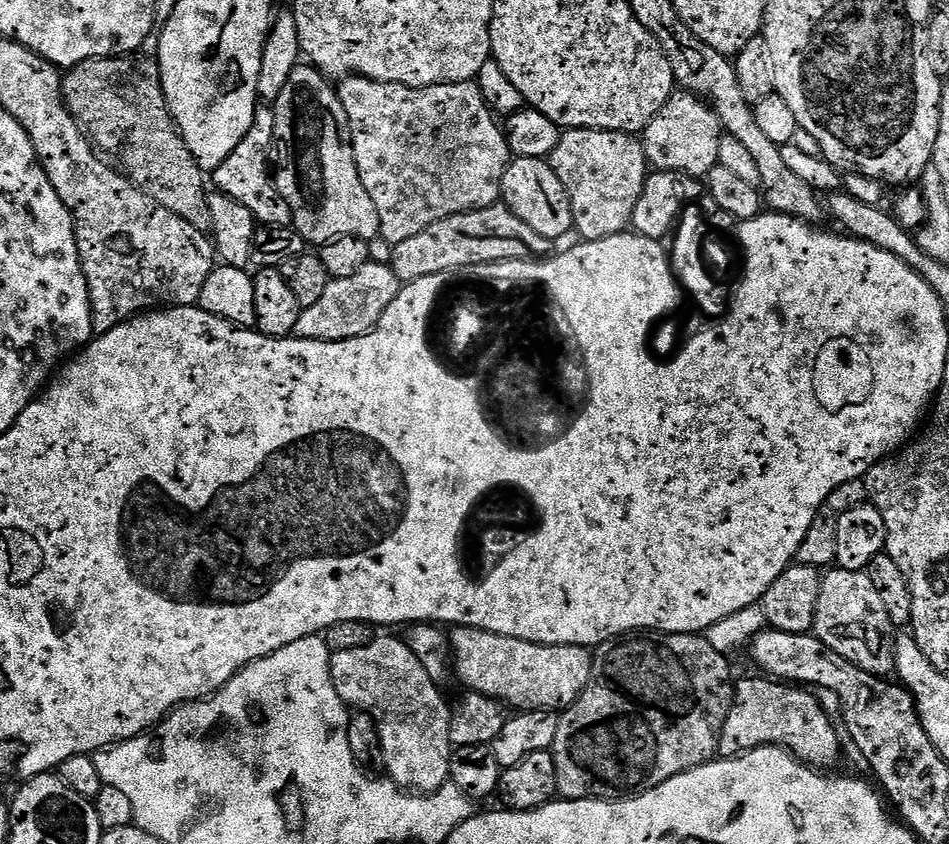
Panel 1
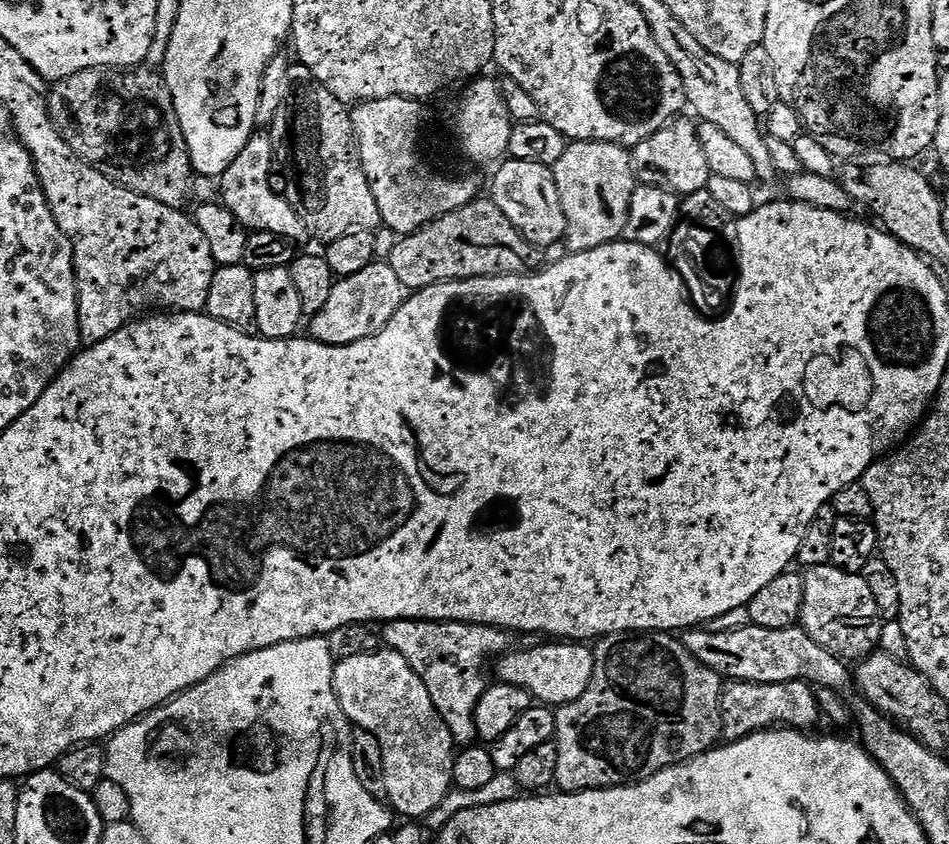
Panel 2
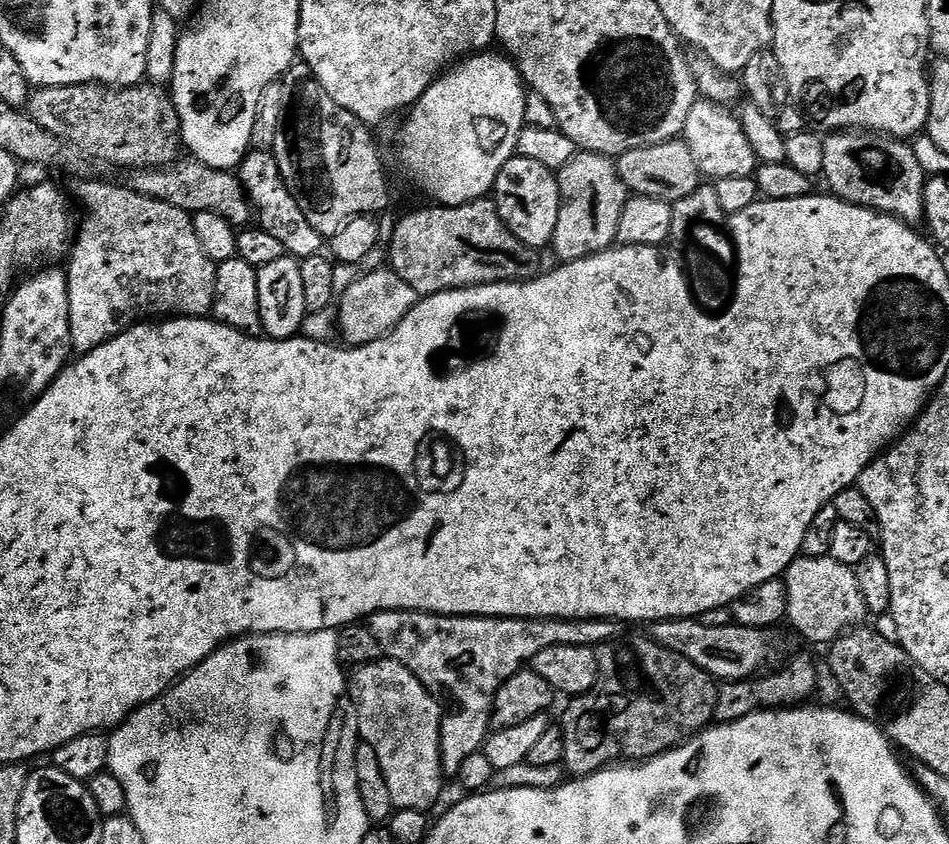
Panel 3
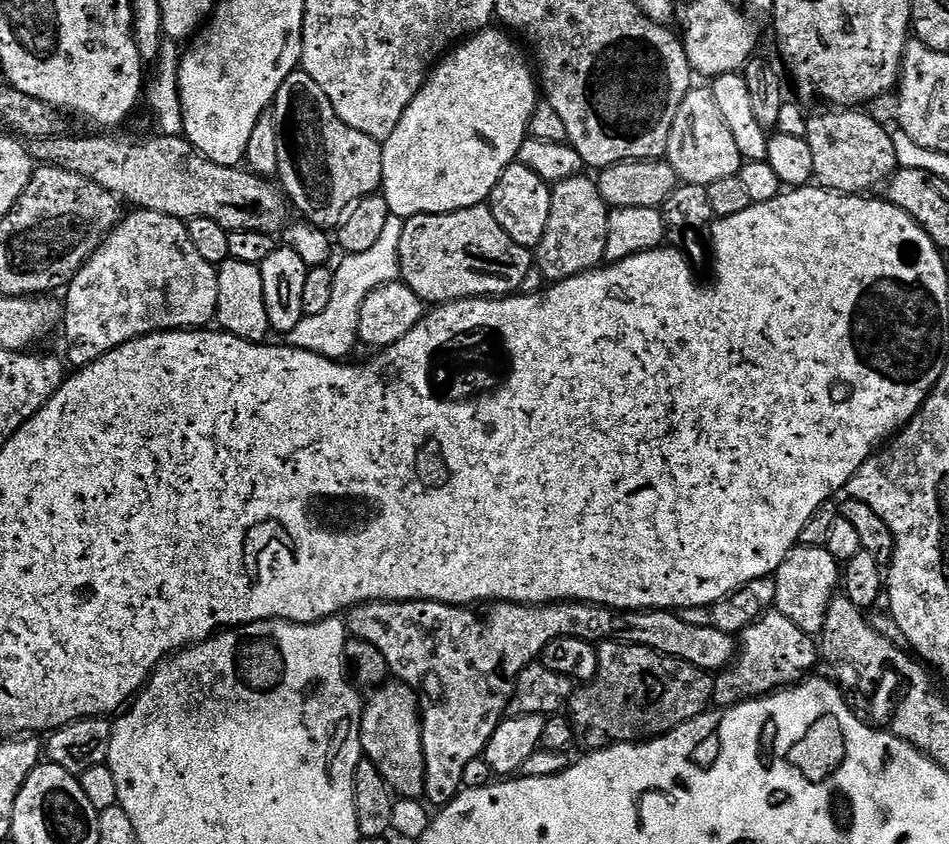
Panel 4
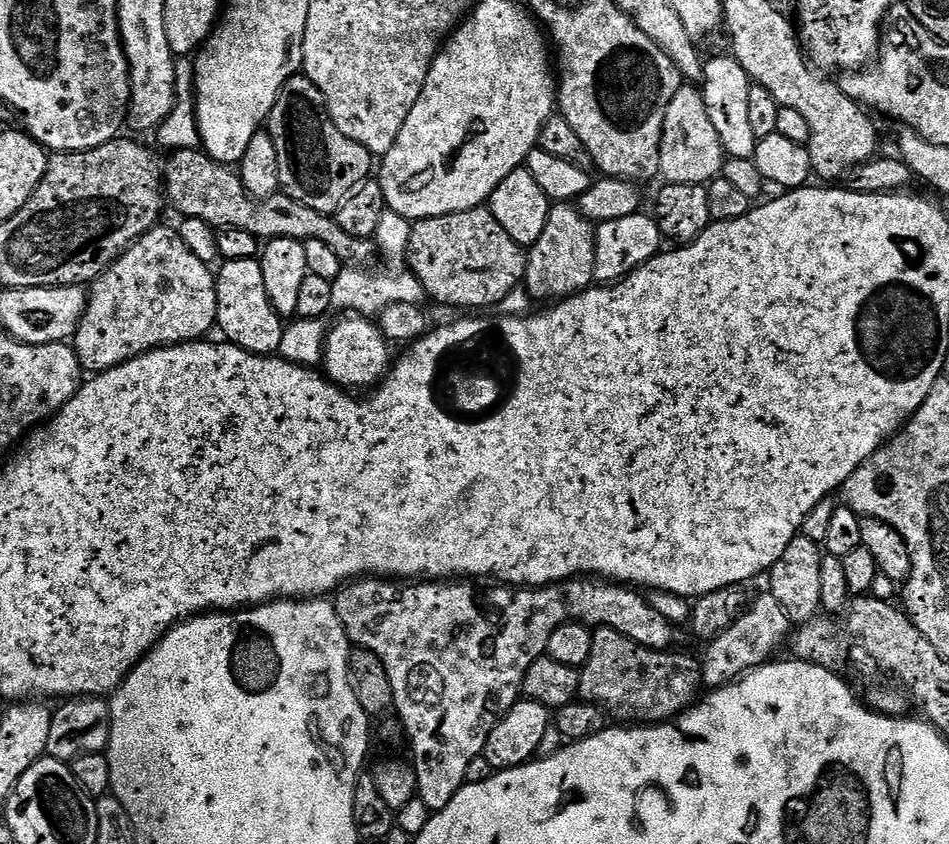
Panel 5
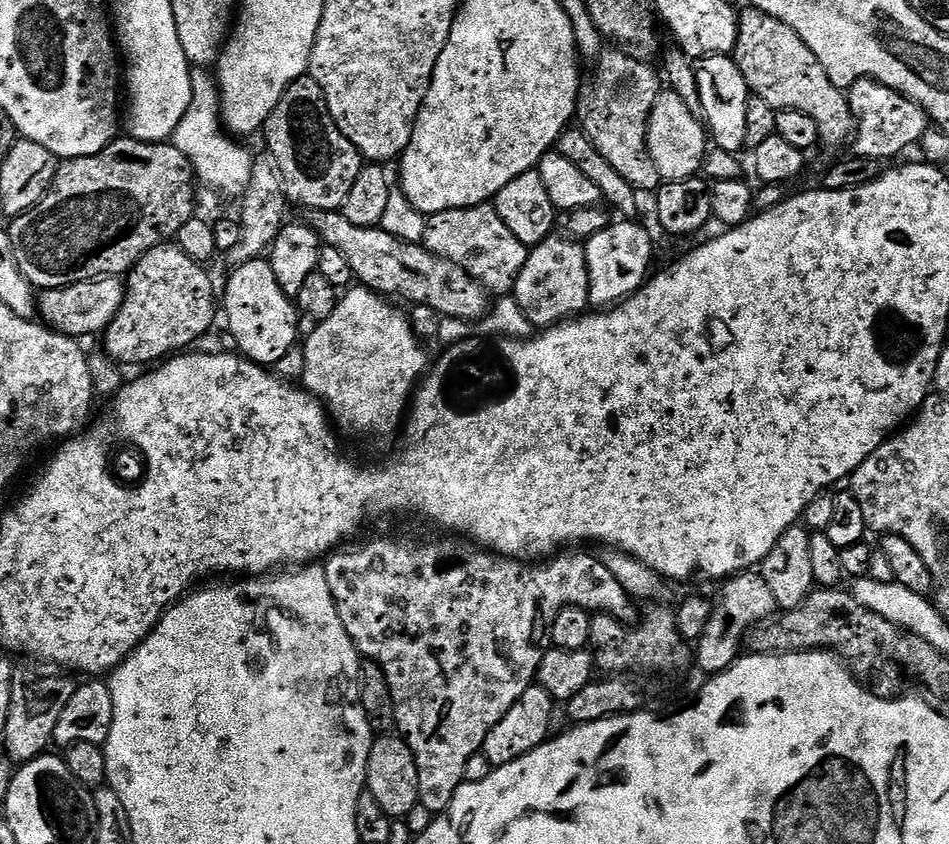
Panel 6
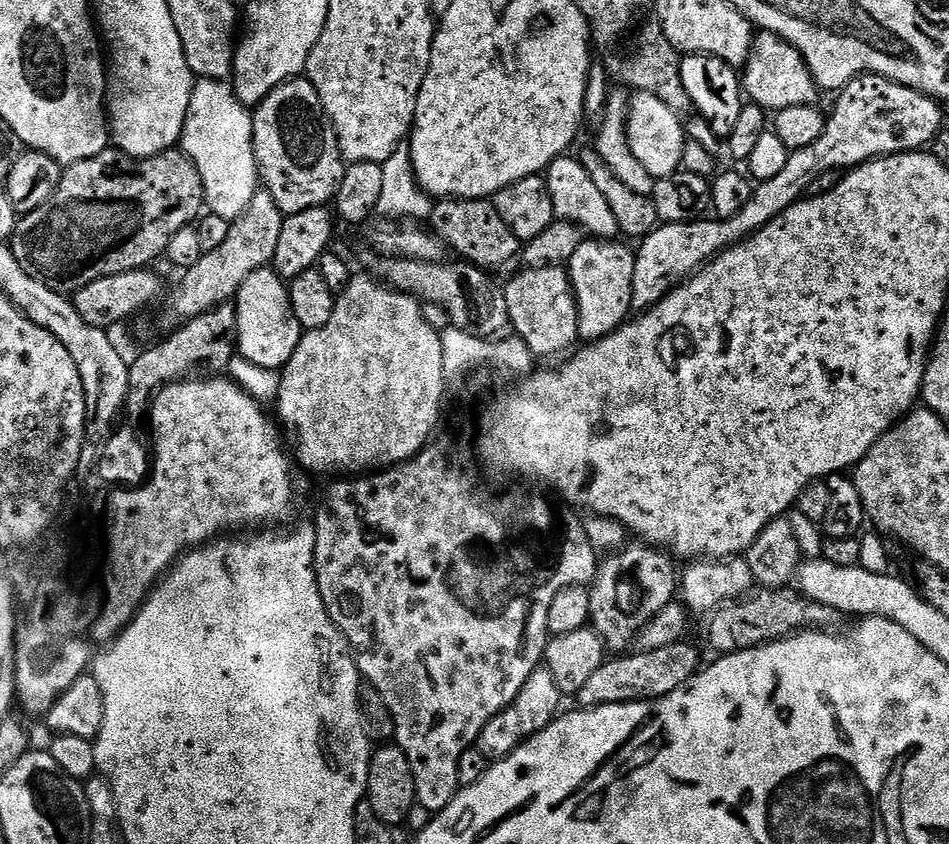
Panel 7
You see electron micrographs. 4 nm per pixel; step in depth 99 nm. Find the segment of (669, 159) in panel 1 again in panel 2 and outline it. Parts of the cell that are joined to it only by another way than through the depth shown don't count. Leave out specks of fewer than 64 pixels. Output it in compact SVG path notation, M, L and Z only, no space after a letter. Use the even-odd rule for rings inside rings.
M684 119L673 120L650 138L638 142L630 152L632 173L640 184L665 188L681 198L705 191L709 178L713 176L706 162L706 154L702 151L699 127Z

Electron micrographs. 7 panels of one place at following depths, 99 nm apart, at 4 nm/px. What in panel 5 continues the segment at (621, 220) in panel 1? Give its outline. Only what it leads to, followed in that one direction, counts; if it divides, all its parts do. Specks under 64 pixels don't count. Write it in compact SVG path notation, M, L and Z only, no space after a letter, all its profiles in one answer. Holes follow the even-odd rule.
M572 202L553 203L548 209L542 238L531 244L526 252L528 265L522 284L528 289L528 295L536 302L559 302L593 287L595 245L596 229L577 205Z

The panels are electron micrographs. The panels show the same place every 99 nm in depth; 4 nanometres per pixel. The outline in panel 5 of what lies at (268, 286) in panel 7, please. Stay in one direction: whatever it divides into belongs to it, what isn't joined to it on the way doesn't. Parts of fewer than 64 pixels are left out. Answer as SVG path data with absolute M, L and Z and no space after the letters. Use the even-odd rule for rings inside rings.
M259 259L225 260L219 268L215 273L218 294L216 328L224 331L223 339L227 343L245 348L247 352L253 352L256 356L279 353L286 324L274 310L270 294L266 294L266 282L262 278Z

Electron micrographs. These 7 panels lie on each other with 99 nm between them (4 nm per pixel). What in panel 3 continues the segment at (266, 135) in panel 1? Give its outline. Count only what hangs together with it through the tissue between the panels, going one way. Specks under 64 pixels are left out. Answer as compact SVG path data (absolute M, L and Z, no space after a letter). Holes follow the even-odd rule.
M249 151L248 155L244 157L244 161L240 163L238 175L240 177L240 184L244 187L244 191L247 192L255 215L258 217L259 228L266 234L272 235L277 242L282 242L287 255L295 256L297 260L302 261L311 256L321 255L325 251L325 237L320 236L318 230L314 230L314 226L310 226L310 222L306 222L306 214L302 214L302 209L298 207L298 202L294 202L294 194L290 194L286 182L280 177L280 167L271 151Z

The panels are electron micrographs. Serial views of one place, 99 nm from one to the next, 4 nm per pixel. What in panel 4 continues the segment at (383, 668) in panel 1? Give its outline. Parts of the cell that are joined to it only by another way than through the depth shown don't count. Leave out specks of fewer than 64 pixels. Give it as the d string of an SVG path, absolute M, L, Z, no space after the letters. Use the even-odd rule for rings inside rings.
M385 682L363 701L360 727L363 755L380 768L384 781L400 798L424 796L424 751L422 750L422 713L415 692L406 684Z

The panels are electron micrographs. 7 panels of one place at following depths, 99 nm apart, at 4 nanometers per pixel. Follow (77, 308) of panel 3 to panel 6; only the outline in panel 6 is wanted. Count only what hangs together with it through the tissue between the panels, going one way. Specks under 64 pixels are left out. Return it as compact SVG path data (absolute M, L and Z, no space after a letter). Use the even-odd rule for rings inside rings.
M172 242L159 244L157 248L146 253L133 266L131 272L127 273L122 306L102 333L105 348L103 351L107 359L120 366L125 366L124 364L152 366L173 354L191 349L195 345L192 344L195 340L202 339L211 330L216 316L218 320L218 292L217 289L216 292L212 289L208 270L205 265L191 260Z

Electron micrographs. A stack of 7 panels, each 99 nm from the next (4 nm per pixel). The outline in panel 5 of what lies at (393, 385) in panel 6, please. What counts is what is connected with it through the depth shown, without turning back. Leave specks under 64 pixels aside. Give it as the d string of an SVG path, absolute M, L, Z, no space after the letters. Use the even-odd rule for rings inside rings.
M348 314L328 329L322 368L333 384L339 384L345 390L368 390L388 375L388 348L390 341L384 337L379 323L359 314Z

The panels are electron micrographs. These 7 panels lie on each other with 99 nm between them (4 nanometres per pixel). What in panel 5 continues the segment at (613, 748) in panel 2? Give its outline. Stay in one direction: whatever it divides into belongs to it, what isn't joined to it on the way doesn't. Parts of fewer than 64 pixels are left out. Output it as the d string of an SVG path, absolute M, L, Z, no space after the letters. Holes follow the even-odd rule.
M595 629L592 633L592 653L583 668L579 669L579 699L599 704L609 717L617 716L620 722L651 726L671 721L693 707L702 692L701 661L676 651L655 652L653 648L644 648L618 634L618 630Z

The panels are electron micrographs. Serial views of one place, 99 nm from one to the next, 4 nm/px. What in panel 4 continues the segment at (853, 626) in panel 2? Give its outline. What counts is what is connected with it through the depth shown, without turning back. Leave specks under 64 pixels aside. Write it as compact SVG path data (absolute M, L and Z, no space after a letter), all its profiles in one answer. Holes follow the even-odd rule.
M797 546L784 559L780 569L774 573L774 579L776 582L775 611L781 612L786 618L790 618L790 622L794 622L794 626L798 626L798 630L809 634L819 633L826 618L826 610L832 605L832 597L837 595L842 584L841 561L835 560L825 547L806 548Z

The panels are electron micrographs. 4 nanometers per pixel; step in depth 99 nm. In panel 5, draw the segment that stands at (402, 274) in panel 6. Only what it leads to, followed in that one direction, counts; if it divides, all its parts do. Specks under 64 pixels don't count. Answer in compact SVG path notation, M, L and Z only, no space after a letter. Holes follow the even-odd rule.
M177 148L169 156L172 157L166 160L164 164L166 196L170 201L171 207L173 204L181 212L179 214L181 217L202 218L202 222L212 225L217 230L221 228L250 230L250 234L254 234L264 242L273 240L274 238L294 238L295 240L326 242L326 246L330 246L330 250L334 250L334 254L338 254L341 262L348 266L367 265L372 252L374 256L374 244L372 240L354 238L354 234L346 234L346 230L342 230L342 226L338 226L335 215L319 212L318 210L310 210L310 206L302 206L302 202L290 198L287 192L283 190L275 192L274 195L265 200L255 200L246 190L239 171L235 167L219 164L217 160L212 160L207 152L203 150Z

